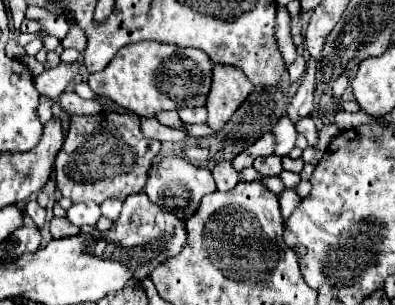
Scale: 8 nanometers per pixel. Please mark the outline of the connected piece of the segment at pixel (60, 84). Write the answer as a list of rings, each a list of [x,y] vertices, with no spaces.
[[[78,62],[66,66],[66,64],[60,64],[56,68],[48,68],[44,70],[40,76],[34,78],[34,86],[38,90],[40,96],[46,96],[50,100],[58,98],[76,78],[76,74],[80,72],[80,66]]]

